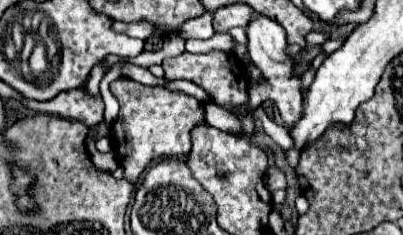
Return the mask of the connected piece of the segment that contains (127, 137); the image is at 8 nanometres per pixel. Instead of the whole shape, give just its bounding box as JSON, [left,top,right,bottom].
[110,78,206,182]

